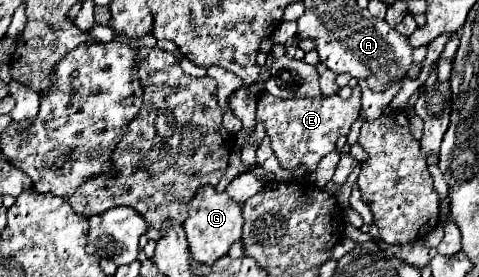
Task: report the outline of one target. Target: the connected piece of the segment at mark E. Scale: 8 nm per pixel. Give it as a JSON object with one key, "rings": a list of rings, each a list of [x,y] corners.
{"rings":[[[360,87],[352,89],[352,97],[342,99],[340,95],[320,95],[320,97],[304,97],[304,99],[278,99],[270,93],[262,93],[258,97],[256,119],[264,125],[266,135],[270,137],[272,151],[278,163],[288,169],[306,169],[312,173],[318,163],[336,147],[340,135],[348,135],[352,123],[360,115]]]}

